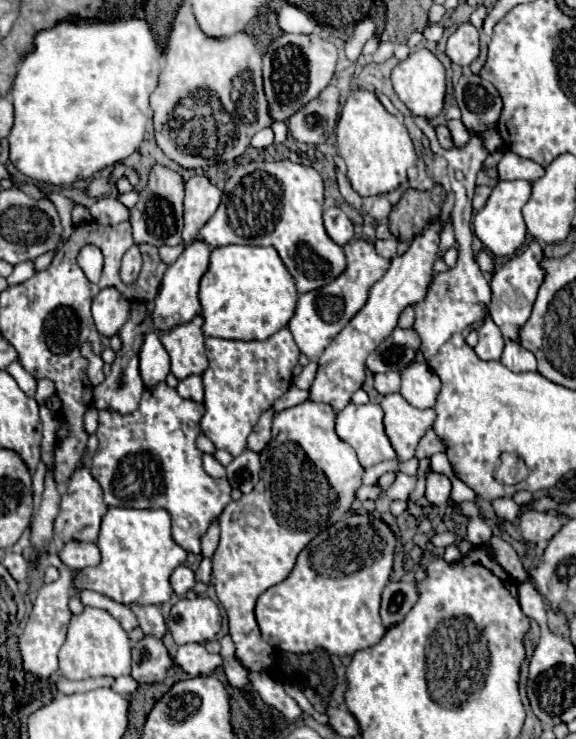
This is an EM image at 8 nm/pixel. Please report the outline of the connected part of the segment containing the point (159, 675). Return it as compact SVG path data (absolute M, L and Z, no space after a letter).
M144 635L142 641L132 647L132 677L140 683L160 683L166 671L172 667L172 657L162 639Z

